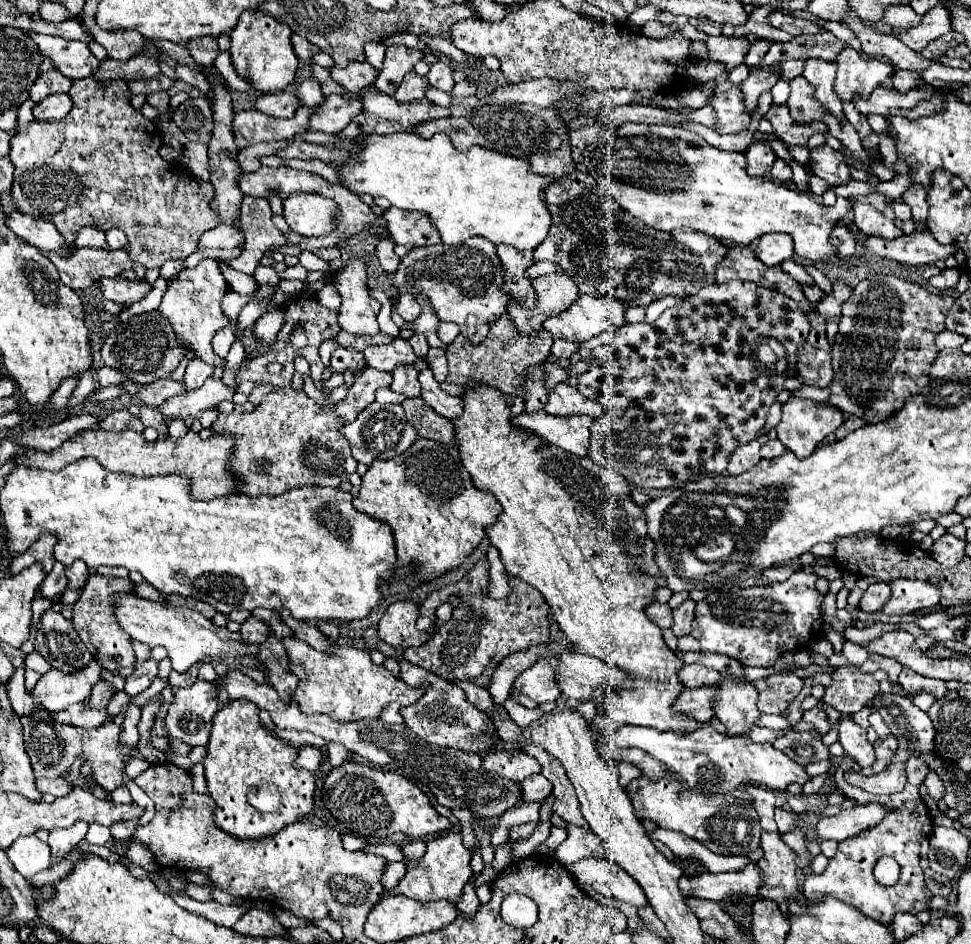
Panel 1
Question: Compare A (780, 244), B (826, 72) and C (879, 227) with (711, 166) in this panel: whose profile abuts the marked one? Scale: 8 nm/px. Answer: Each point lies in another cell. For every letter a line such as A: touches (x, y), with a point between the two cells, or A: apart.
A: touches (778, 232)
B: apart
C: touches (867, 204)

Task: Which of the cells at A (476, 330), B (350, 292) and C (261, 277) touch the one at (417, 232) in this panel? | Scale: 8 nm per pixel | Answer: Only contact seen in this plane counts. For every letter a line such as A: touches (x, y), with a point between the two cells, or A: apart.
A: touches (426, 245)
B: apart
C: apart

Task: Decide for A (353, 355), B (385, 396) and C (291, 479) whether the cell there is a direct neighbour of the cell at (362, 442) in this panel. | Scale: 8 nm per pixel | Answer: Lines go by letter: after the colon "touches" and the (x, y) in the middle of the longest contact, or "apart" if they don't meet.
A: apart
B: touches (388, 404)
C: touches (348, 439)

